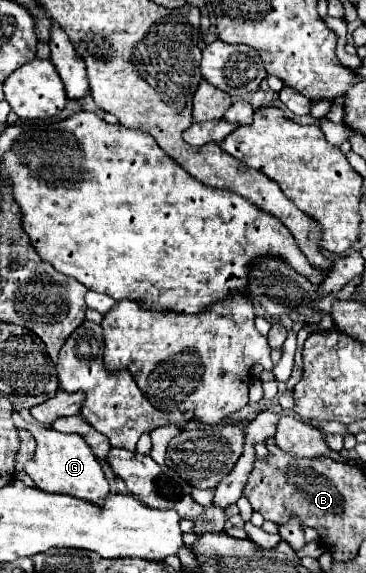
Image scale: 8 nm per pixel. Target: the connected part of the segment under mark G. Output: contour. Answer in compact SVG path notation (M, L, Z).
M33 426L31 432L37 440L37 450L33 460L25 464L25 472L35 480L37 488L49 494L69 494L79 500L103 506L109 494L109 482L105 480L101 464L95 460L93 450L85 444L85 440L77 434L63 434L43 426Z

